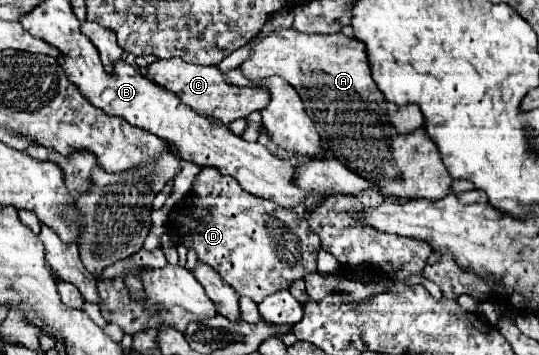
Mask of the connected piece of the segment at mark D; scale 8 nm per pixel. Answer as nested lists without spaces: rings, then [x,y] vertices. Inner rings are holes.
[[[204,167],[198,173],[190,195],[170,213],[174,215],[174,221],[170,217],[170,229],[186,247],[194,249],[202,261],[208,261],[208,265],[212,265],[222,275],[222,279],[236,289],[236,293],[260,303],[264,297],[286,289],[296,277],[304,277],[316,271],[316,253],[320,249],[320,239],[308,231],[308,223],[306,219],[302,219],[302,203],[294,209],[282,209],[268,199],[246,193],[232,175],[222,175],[214,167]]]

